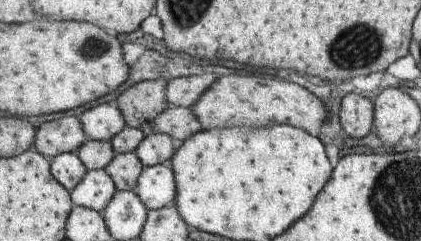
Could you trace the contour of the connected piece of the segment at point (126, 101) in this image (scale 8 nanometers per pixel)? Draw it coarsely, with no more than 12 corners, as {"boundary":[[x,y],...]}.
{"boundary":[[166,79],[143,80],[115,100],[126,125],[153,134],[167,105]]}

